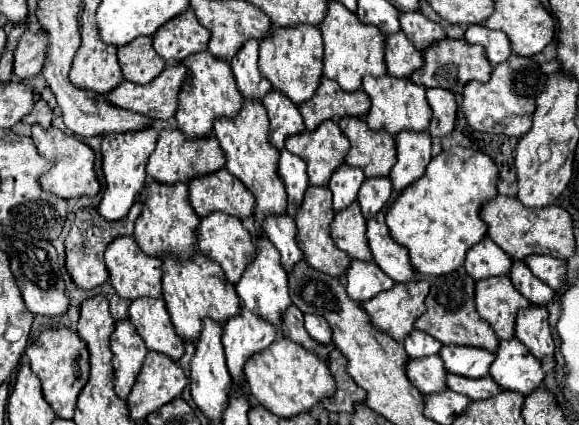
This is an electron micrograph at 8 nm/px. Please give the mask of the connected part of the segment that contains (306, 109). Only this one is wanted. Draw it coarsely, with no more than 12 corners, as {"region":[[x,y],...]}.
{"region":[[336,80],[322,82],[298,106],[308,130],[326,120],[366,118],[364,90],[344,92]]}

